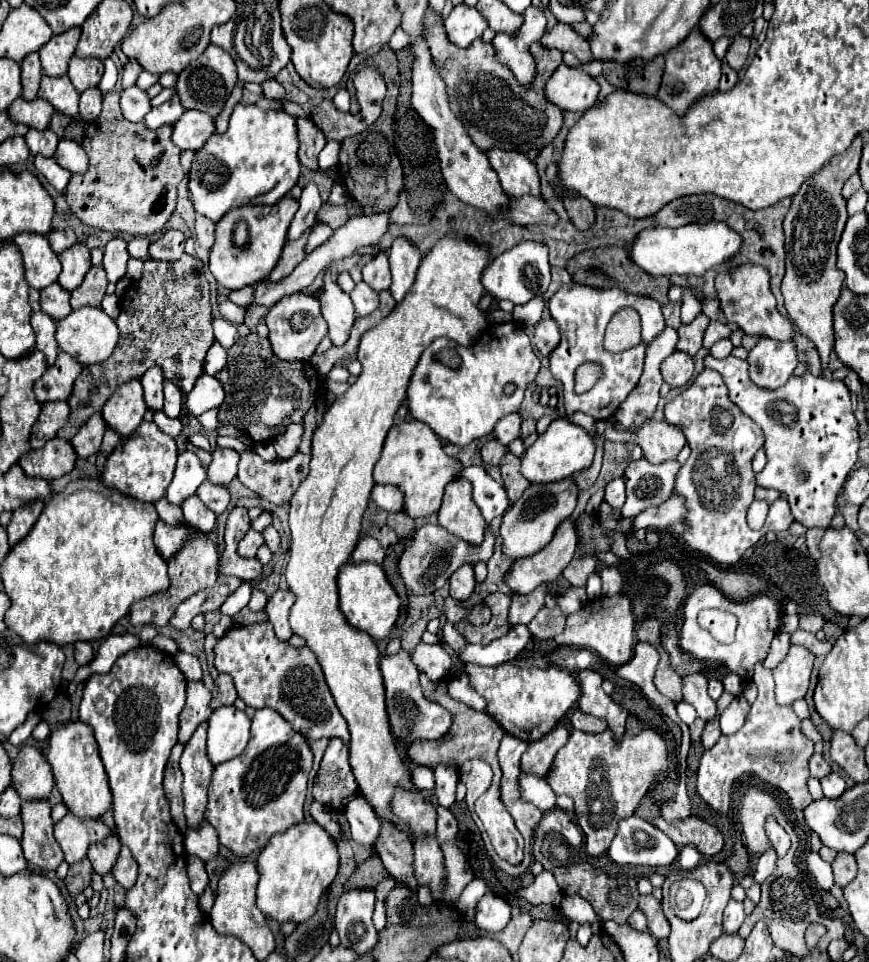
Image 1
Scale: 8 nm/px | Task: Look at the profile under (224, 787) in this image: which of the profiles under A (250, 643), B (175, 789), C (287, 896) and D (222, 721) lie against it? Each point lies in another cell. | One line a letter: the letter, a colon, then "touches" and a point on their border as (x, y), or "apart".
A: touches (285, 720)
B: apart
C: touches (277, 833)
D: touches (243, 749)

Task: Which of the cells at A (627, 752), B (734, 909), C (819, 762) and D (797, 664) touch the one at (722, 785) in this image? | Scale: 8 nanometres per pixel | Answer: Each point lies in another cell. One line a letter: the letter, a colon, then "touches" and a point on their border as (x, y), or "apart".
A: apart
B: apart
C: touches (808, 764)
D: touches (774, 692)

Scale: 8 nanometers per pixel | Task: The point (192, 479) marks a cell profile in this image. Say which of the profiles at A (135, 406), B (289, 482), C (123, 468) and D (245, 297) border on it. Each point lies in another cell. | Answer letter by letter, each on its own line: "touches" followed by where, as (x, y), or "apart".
A: apart
B: apart
C: touches (172, 474)
D: apart

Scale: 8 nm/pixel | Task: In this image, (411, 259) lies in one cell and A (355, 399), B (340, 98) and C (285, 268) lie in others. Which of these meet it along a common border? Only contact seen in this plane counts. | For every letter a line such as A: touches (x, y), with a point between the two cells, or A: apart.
A: touches (413, 281)
B: apart
C: apart

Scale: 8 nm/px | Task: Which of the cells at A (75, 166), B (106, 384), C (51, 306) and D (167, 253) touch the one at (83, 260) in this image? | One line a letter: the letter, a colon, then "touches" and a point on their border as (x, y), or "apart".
A: apart
B: apart
C: touches (63, 287)
D: apart

